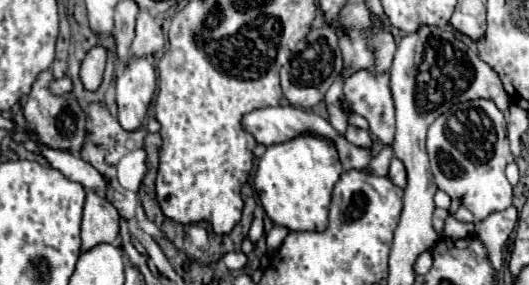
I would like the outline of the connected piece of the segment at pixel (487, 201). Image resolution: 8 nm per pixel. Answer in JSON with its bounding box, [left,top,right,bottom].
[427,99,513,221]

